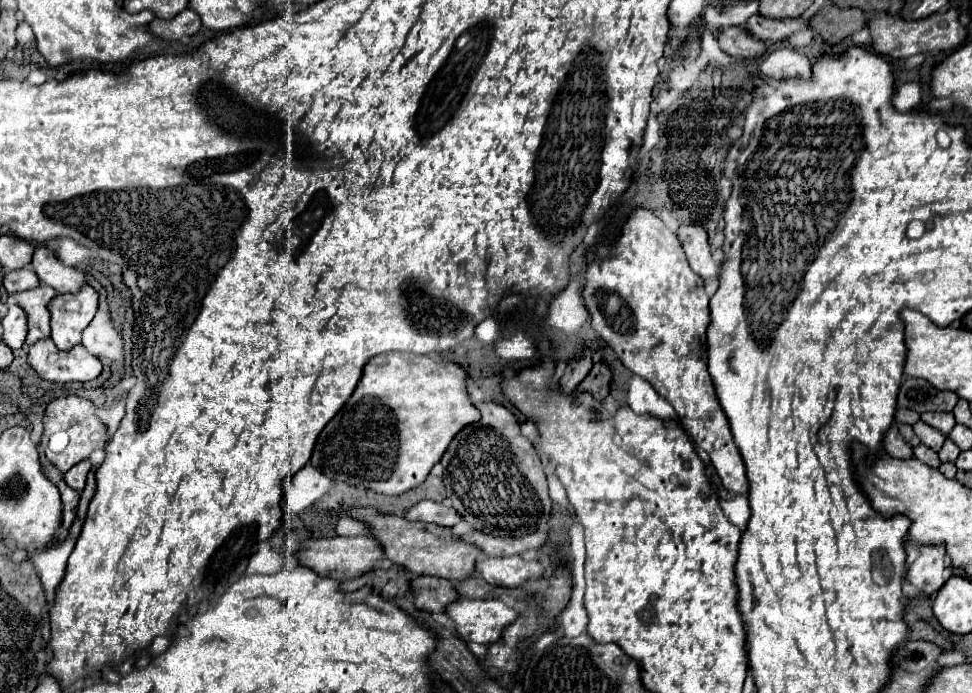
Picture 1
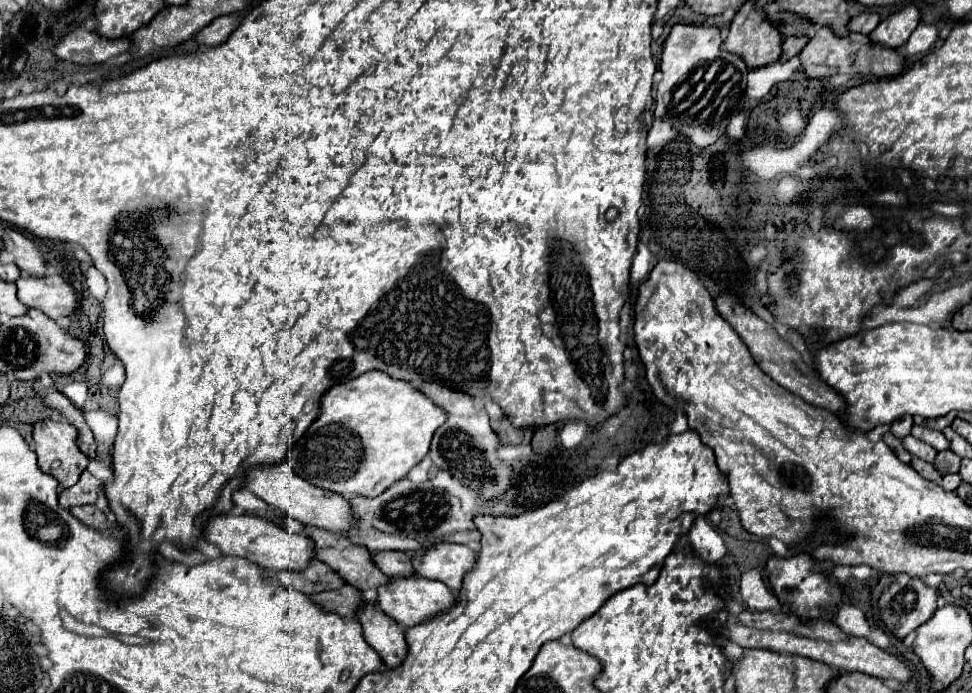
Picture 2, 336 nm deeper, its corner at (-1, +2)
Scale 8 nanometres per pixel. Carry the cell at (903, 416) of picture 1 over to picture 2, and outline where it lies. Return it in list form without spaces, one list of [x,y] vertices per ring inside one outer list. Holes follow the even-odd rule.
[[[905,415],[905,417],[897,419],[897,421],[891,425],[891,431],[893,431],[893,435],[897,435],[899,439],[903,439],[903,437],[907,437],[907,435],[911,433],[911,427],[913,427],[913,417],[911,417],[911,415]]]

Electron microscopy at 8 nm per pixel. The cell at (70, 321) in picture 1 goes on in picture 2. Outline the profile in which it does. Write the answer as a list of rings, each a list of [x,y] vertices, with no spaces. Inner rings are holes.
[[[49,273],[45,277],[19,277],[15,285],[23,305],[39,309],[51,319],[67,317],[77,307],[75,289],[57,273]]]

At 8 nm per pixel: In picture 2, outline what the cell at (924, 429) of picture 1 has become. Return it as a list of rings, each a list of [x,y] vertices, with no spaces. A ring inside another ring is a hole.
[[[907,435],[907,437],[903,439],[903,445],[905,445],[905,449],[907,449],[913,457],[919,457],[919,459],[923,459],[923,461],[927,461],[927,463],[933,463],[933,459],[935,459],[935,455],[937,455],[937,451],[935,451],[931,445],[927,445],[927,443],[919,441],[919,439],[913,439],[911,435]]]

